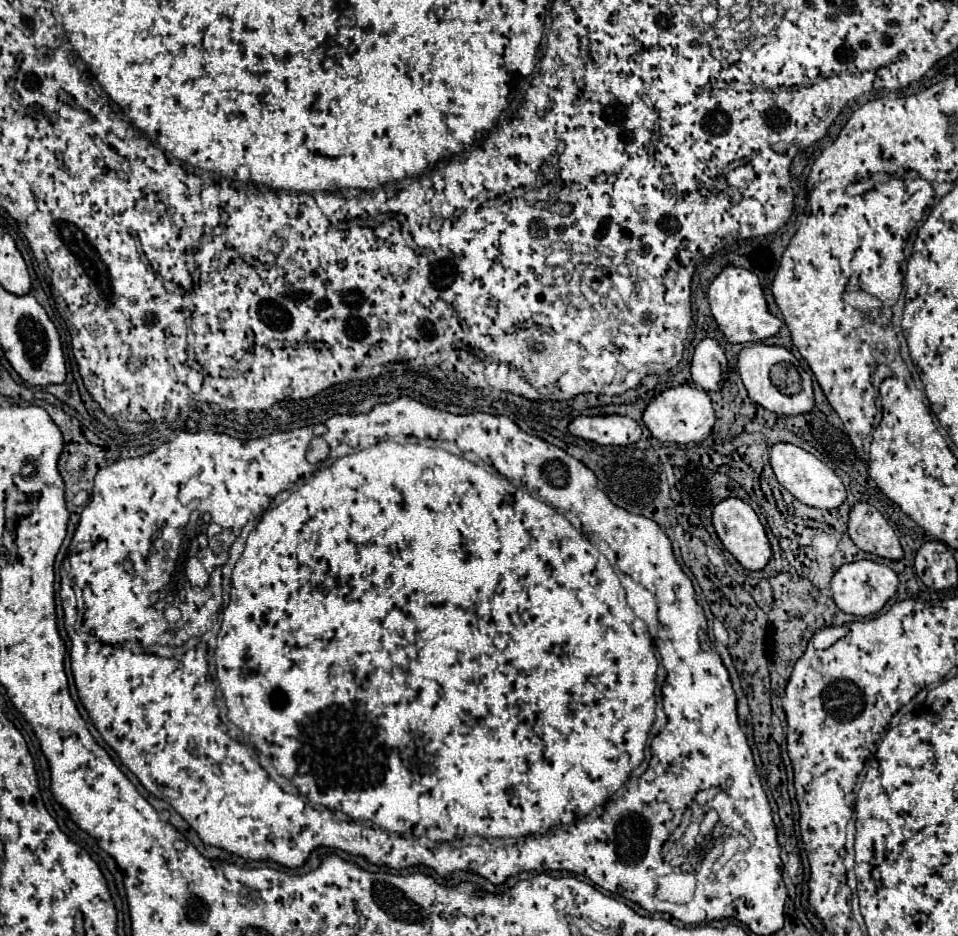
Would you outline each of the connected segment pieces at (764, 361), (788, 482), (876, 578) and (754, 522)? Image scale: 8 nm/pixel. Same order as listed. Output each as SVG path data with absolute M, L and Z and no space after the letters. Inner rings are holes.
M752 344L748 348L744 348L738 356L738 372L740 372L740 378L748 390L748 396L762 408L774 412L774 414L786 414L786 416L798 416L798 414L806 414L814 408L814 392L812 392L812 374L806 372L802 368L802 364L796 360L796 356L792 352L788 352L786 348L782 346L766 346L766 344ZM776 362L790 362L798 368L800 376L802 376L802 386L804 390L794 394L794 396L786 396L782 392L778 392L778 388L772 386L768 374L770 374L770 368L776 364Z
M782 442L774 444L774 448L770 452L770 464L772 464L772 470L776 474L776 480L794 498L798 498L806 506L832 510L832 508L838 508L846 500L846 488L844 488L842 480L834 474L834 470L830 470L818 458L814 458L812 454L808 454L806 450L794 446L794 444L782 444Z
M860 560L860 562L844 564L834 574L830 588L832 588L834 602L836 602L836 606L842 612L854 614L854 616L870 616L870 614L876 614L878 610L882 610L882 606L896 594L896 590L898 590L898 576L894 574L894 570L890 570L882 562Z
M726 498L720 504L714 506L712 514L712 526L720 538L720 542L726 546L726 550L746 568L746 570L762 570L768 560L772 558L772 550L764 532L764 526L760 524L756 512L742 502L740 498Z

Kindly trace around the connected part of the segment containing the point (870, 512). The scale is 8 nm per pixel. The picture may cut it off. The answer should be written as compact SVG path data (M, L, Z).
M860 502L852 508L848 520L848 534L852 542L868 554L888 560L904 558L900 540L886 522L886 518L866 502Z

